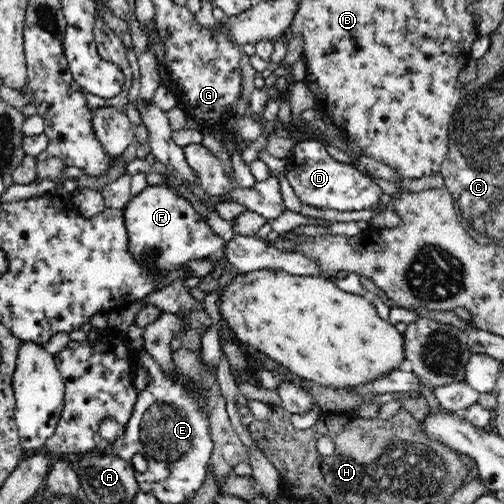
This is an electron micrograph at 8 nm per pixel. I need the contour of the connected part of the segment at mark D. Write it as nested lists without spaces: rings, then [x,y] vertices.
[[[306,140],[295,144],[293,154],[286,159],[285,176],[294,193],[306,205],[316,209],[354,212],[381,205],[382,188],[351,164],[338,162],[325,148],[325,144]]]

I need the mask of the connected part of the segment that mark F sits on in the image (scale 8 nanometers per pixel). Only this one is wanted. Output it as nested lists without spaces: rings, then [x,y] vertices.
[[[165,184],[148,185],[131,199],[122,209],[128,231],[128,251],[136,263],[155,274],[170,274],[191,260],[206,259],[226,246],[227,241],[212,231],[202,214],[198,214],[187,199]]]

